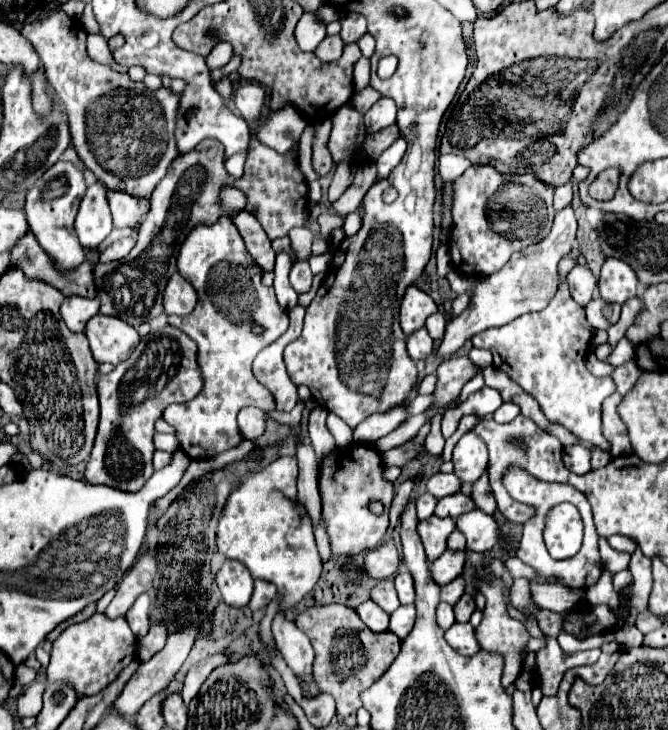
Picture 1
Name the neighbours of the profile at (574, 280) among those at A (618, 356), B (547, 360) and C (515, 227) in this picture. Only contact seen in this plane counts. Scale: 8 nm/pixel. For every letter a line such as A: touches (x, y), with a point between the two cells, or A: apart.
A: apart
B: touches (571, 294)
C: apart

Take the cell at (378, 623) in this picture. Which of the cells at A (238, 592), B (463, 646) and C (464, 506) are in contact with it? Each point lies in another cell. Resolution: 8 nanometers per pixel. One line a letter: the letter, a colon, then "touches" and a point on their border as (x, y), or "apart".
A: apart
B: apart
C: apart

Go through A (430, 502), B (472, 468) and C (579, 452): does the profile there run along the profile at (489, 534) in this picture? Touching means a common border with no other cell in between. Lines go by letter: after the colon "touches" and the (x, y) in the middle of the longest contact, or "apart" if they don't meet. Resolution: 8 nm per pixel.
A: apart
B: apart
C: apart

